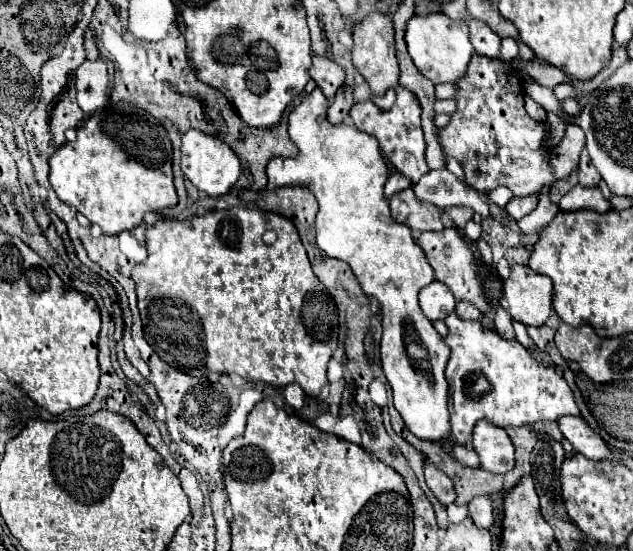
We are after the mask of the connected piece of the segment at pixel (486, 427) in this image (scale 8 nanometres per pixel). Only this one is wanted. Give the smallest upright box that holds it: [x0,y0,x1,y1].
[473,420,515,474]

